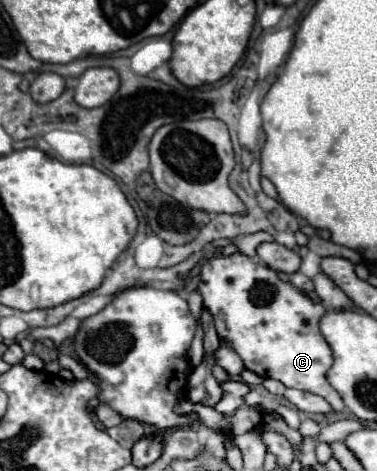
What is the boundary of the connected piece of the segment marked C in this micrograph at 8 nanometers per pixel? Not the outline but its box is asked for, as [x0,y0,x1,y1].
[197,253,345,411]

